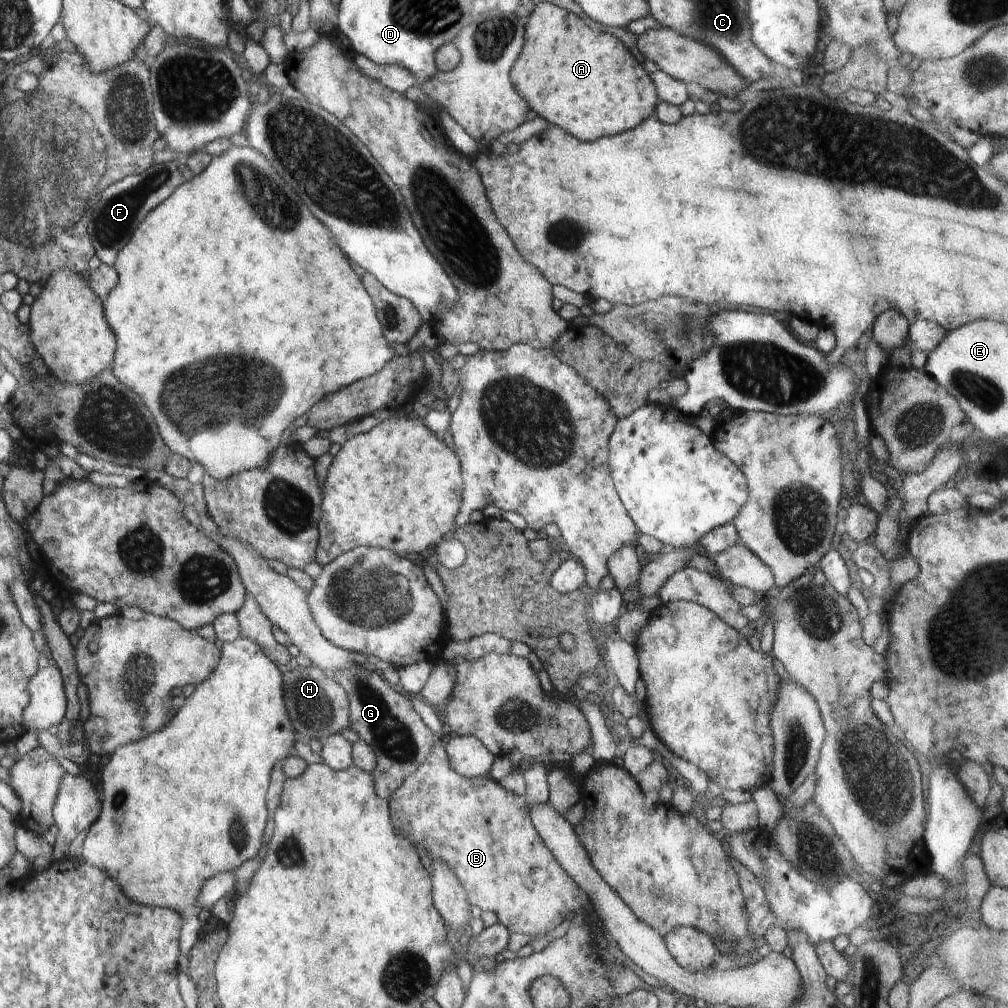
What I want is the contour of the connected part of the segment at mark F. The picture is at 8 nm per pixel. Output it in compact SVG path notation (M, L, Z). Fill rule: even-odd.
M181 156L174 161L155 163L145 172L135 176L126 176L123 180L108 186L98 200L96 210L92 212L88 233L97 253L96 263L114 265L120 250L130 242L130 236L144 220L144 216L152 208L156 208L162 200L166 200L182 182L190 180L194 174L186 165L186 157Z

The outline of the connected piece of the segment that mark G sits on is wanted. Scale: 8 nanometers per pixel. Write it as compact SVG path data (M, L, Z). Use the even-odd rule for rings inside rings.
M356 664L350 669L338 670L329 675L346 692L350 729L358 733L359 738L368 744L376 756L377 764L372 772L376 795L388 800L426 759L438 737L424 725L414 711L413 702L389 685L377 669Z

